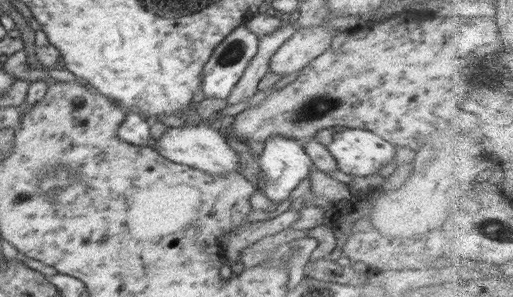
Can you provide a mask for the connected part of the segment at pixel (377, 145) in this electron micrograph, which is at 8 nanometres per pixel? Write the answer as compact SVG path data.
M352 128L334 132L334 140L327 150L336 159L339 170L352 177L376 174L382 166L390 164L396 154L394 146L380 136Z

